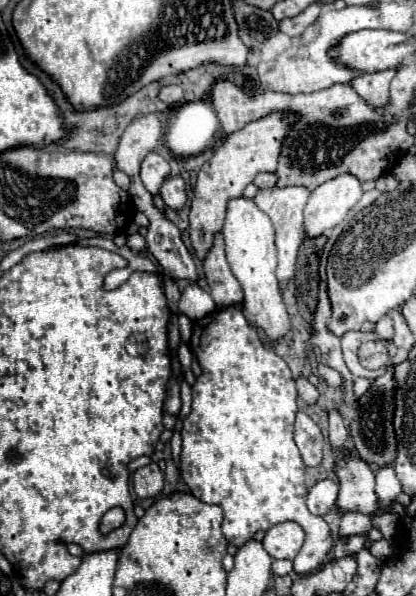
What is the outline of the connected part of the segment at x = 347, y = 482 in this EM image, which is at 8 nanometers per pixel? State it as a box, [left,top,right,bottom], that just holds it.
[335,451,379,513]

